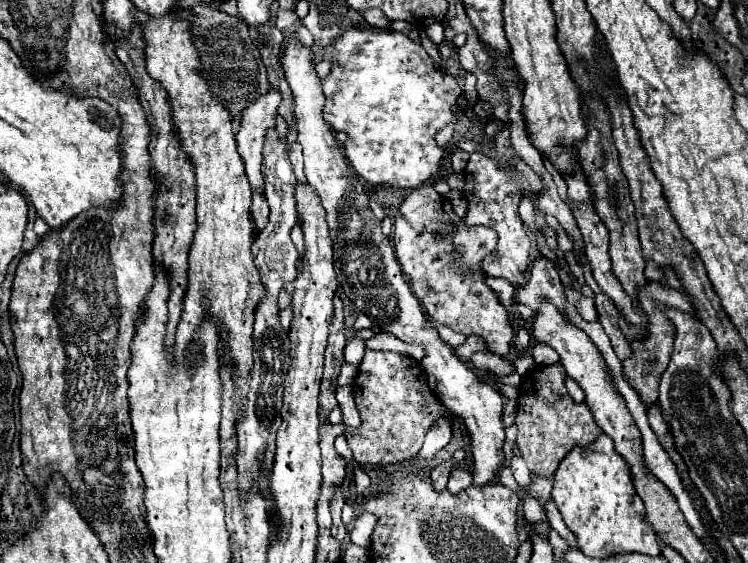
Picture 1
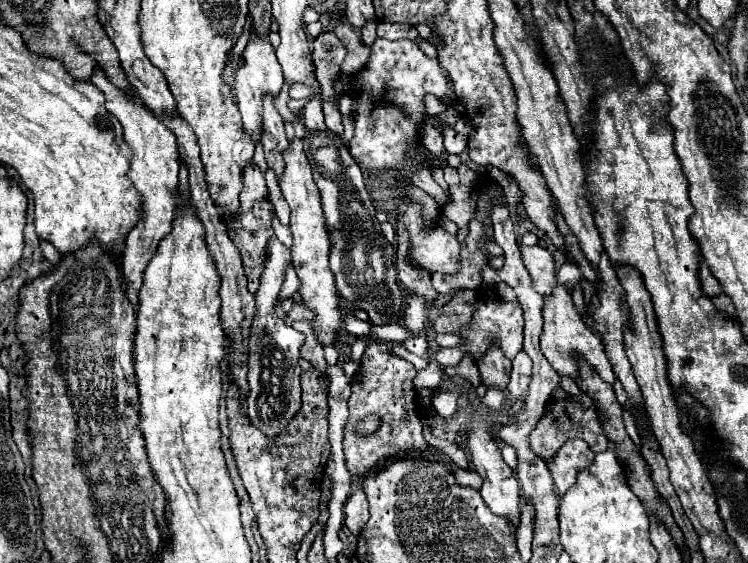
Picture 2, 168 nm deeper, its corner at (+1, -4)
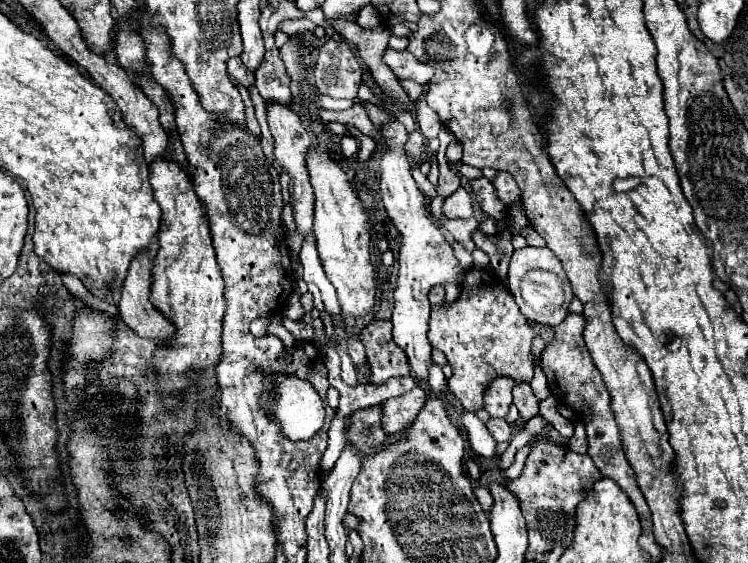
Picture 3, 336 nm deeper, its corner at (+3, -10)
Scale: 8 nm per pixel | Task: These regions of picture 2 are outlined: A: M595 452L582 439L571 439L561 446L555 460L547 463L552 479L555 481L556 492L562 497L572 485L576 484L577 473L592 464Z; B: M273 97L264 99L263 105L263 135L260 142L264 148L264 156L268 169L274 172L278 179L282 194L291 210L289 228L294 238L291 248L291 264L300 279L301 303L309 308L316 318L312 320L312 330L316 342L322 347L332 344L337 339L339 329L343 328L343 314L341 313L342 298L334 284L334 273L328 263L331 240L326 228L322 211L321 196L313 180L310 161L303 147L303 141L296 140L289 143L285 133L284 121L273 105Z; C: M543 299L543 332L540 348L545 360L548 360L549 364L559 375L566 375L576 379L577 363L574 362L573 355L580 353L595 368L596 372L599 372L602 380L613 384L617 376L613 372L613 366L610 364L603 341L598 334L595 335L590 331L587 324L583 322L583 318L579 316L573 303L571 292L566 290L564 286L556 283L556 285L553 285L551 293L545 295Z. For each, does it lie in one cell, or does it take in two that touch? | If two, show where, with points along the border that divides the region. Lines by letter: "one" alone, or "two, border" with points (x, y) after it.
A: one
B: two, border (290, 143), (283, 152), (285, 167), (279, 181)
C: one

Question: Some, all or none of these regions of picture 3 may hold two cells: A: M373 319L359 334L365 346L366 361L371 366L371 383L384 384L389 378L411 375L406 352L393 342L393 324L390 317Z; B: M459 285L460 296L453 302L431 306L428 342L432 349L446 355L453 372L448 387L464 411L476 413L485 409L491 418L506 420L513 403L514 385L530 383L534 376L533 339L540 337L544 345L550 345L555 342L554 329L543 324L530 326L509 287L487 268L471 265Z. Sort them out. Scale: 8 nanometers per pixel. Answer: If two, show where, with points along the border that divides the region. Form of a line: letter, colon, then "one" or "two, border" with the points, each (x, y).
A: one
B: two, border (515, 384), (508, 377), (497, 377), (484, 391), (484, 408)

